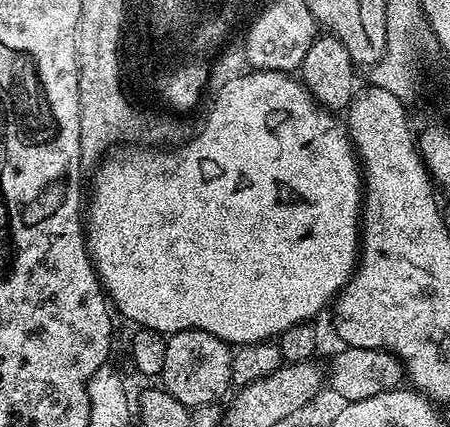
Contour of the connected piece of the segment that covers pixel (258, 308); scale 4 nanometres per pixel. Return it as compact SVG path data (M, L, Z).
M258 71L256 75L250 74L242 80L236 80L230 83L227 90L220 95L214 96L215 104L211 107L211 112L207 115L207 120L203 123L203 128L199 131L199 136L192 141L188 147L180 146L175 150L150 149L151 151L135 151L132 155L114 155L110 154L94 172L95 184L91 187L91 204L85 207L85 242L87 245L87 254L91 256L91 261L95 265L95 272L99 275L99 282L103 285L103 290L114 310L119 311L127 319L135 322L136 328L148 327L154 331L161 331L164 335L176 335L179 331L204 331L213 333L213 337L222 339L228 345L238 345L240 343L265 343L274 340L283 334L283 331L289 330L291 326L298 323L306 323L314 320L314 315L322 309L323 306L330 304L335 296L342 291L357 270L357 264L361 258L361 212L363 209L363 197L365 188L363 185L363 176L361 174L361 164L357 158L357 152L352 144L351 136L344 124L339 123L334 114L326 107L320 106L312 98L310 92L305 88L302 82L294 74L281 71Z

